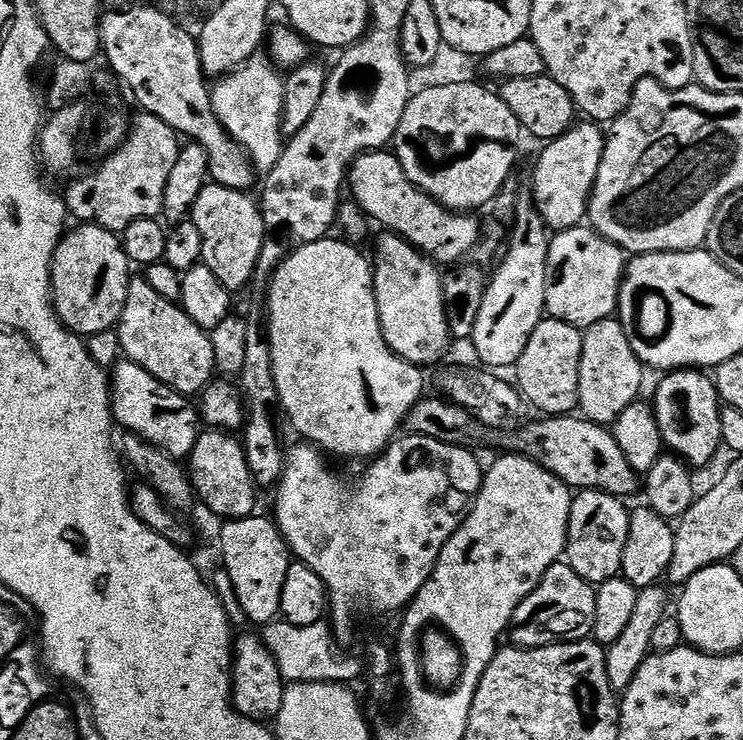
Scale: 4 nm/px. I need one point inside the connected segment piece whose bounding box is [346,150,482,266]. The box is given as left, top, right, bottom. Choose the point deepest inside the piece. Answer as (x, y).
(379, 186)

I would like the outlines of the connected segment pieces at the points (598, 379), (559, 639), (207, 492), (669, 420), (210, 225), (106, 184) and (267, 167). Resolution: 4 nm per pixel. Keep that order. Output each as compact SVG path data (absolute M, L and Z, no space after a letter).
M609 318L594 326L583 329L582 362L578 370L579 411L584 419L611 426L626 410L626 406L637 403L641 399L640 387L644 384L645 365L630 350L630 342L626 338L626 330L619 319Z
M558 562L546 570L542 582L529 594L526 599L514 610L510 625L511 643L521 648L541 648L547 644L567 644L569 640L586 640L592 636L594 626L594 602L596 588L588 584L567 562Z
M223 430L201 431L192 455L186 461L186 471L195 499L225 521L241 520L257 511L258 485L250 474L250 466L246 466L244 445L235 435Z
M700 370L667 373L656 388L654 411L664 448L692 466L708 464L722 448L722 401L711 375Z
M205 184L194 202L190 218L202 234L202 263L233 294L240 294L252 283L264 245L264 219L259 203L248 192L230 190L221 184Z
M140 114L136 121L131 121L127 139L107 157L109 160L97 172L69 186L69 213L77 216L77 221L109 228L117 234L123 233L130 222L138 222L138 218L157 219L164 209L166 181L174 162L178 162L181 147L181 137L166 122L157 116Z
M257 54L251 56L246 64L241 64L236 71L217 79L215 84L211 93L214 114L218 122L222 122L222 126L232 135L234 142L242 146L257 173L267 174L274 170L286 143L281 128L284 118L285 77L277 71L271 59Z

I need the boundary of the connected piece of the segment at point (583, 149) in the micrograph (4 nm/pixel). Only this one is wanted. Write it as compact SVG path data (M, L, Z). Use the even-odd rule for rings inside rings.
M577 122L566 134L547 141L541 147L544 149L536 160L536 173L532 176L530 191L536 199L536 209L549 229L578 228L585 223L592 183L596 180L604 153L606 136L600 128L601 125L596 122Z

